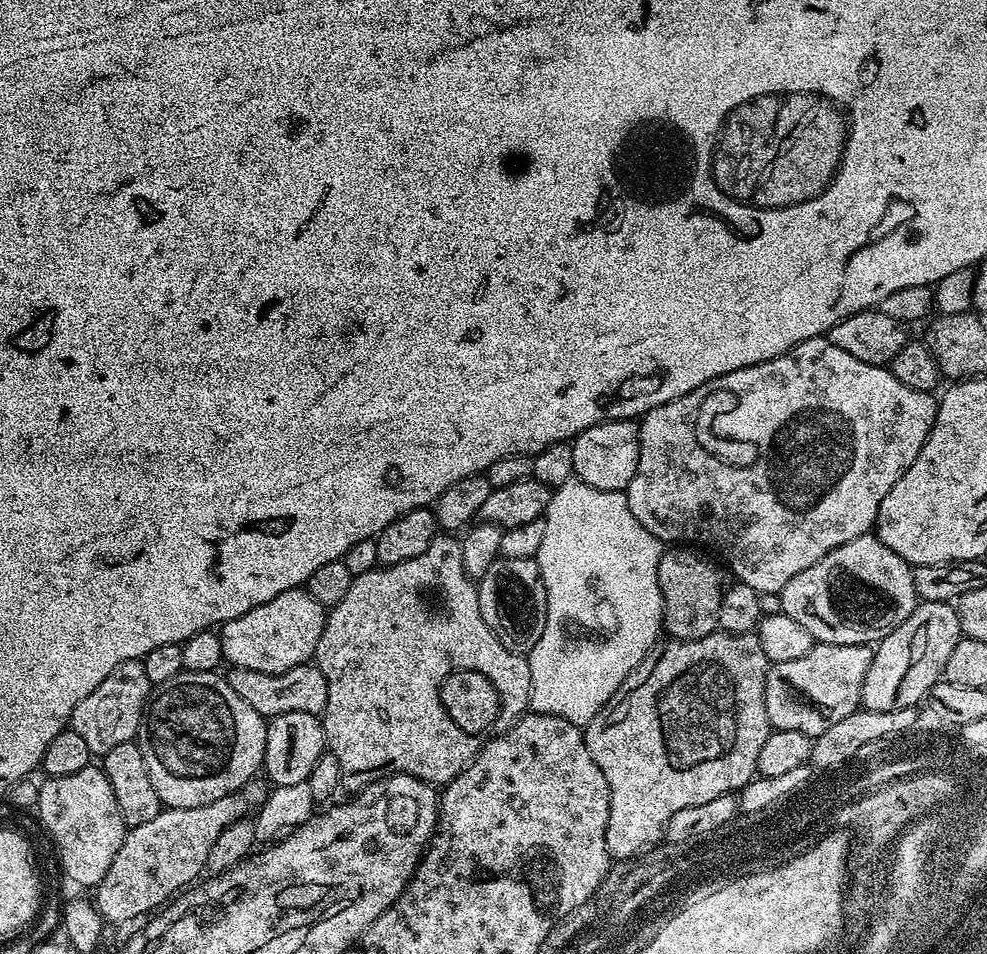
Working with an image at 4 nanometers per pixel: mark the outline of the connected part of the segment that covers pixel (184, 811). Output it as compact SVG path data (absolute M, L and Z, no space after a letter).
M253 778L247 780L238 790L234 790L234 794L226 794L226 798L206 802L206 806L164 808L158 814L158 818L150 818L150 822L142 822L142 826L128 828L122 838L122 847L119 848L118 855L114 862L110 862L110 870L106 870L106 878L102 878L102 882L94 889L96 909L105 921L112 925L136 920L139 916L147 917L161 906L167 905L177 893L187 889L201 875L200 871L205 871L210 849L214 847L218 834L222 834L222 830L226 830L234 822L251 817L264 805L269 791L270 784L267 779Z

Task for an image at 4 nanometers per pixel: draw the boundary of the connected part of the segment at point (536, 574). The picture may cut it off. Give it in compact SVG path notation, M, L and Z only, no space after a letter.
M500 556L492 563L490 570L479 577L476 593L486 626L490 626L506 650L521 654L534 650L534 642L538 642L538 638L542 638L542 630L546 630L548 613L546 586L535 559Z

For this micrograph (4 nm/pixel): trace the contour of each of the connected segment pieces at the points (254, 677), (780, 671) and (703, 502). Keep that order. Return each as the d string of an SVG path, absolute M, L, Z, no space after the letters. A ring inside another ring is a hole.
M315 663L299 664L279 674L266 674L258 670L234 667L229 667L227 671L226 679L230 687L234 689L234 694L238 694L238 698L242 698L246 706L254 706L254 710L258 710L258 714L265 718L291 712L320 716L326 706L328 679Z
M816 642L802 658L771 665L764 679L769 725L775 730L798 730L815 738L834 722L842 722L842 718L861 707L860 695L872 654L873 649L867 644ZM824 680L832 680L832 684L824 685Z
M815 336L778 358L722 374L682 398L644 413L639 421L640 468L626 490L627 511L643 531L654 534L660 541L668 542L681 536L696 544L709 544L732 567L739 583L761 594L779 594L794 574L802 574L802 570L814 566L814 562L830 554L832 548L865 535L875 525L882 498L894 490L894 482L898 482L898 478L902 478L902 474L906 474L906 470L916 461L930 430L936 424L937 403L937 397L931 392L919 392L910 390L910 386L902 386L902 382L898 382L887 367L862 362L854 358L854 354L846 354L846 350L838 350L838 346L824 336Z

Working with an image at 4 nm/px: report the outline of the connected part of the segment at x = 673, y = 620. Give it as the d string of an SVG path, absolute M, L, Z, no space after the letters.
M676 548L673 552L665 551L658 566L658 586L664 595L664 627L663 631L673 640L697 640L717 631L718 610L724 597L724 588L720 584L720 576L700 556L687 552L684 548Z

